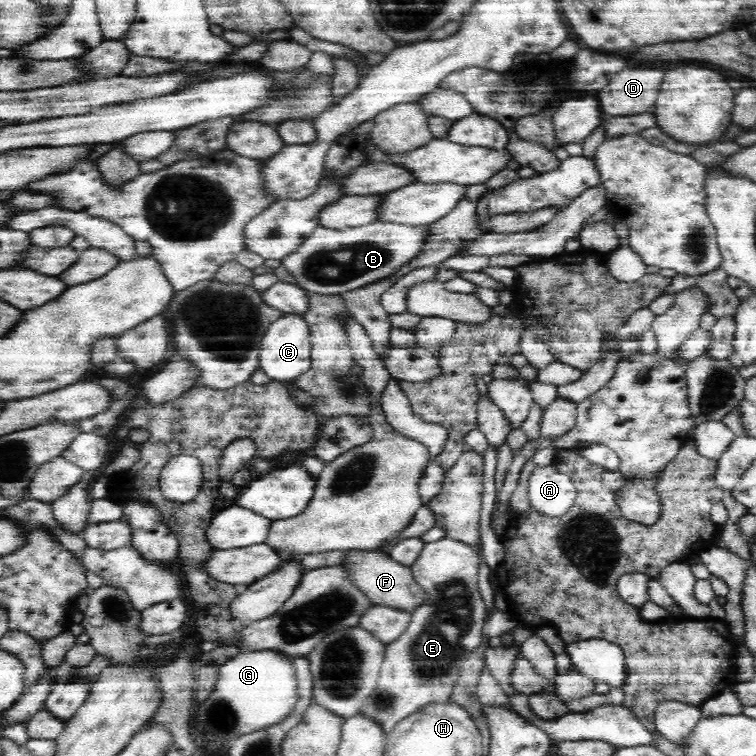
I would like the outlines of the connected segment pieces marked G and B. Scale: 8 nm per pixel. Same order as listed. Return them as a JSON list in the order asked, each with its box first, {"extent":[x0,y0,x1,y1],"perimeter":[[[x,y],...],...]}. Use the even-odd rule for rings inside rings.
[{"extent":[190,650,298,741],"perimeter":[[[274,650],[240,651],[236,658],[220,665],[214,690],[204,702],[194,706],[190,731],[202,730],[208,739],[214,736],[232,741],[282,722],[292,714],[298,698],[294,664],[290,660]],[[270,678],[274,678],[274,688],[270,688]]]},{"extent":[281,220,432,294],"perimeter":[[[378,220],[364,226],[354,226],[342,230],[324,228],[318,225],[310,233],[309,237],[294,254],[288,254],[286,259],[281,260],[281,265],[286,267],[290,276],[294,277],[294,284],[307,292],[316,294],[344,294],[346,291],[372,285],[373,282],[384,281],[386,277],[392,277],[402,266],[414,262],[425,252],[425,238],[432,233],[432,223],[422,226],[406,226],[400,222],[380,222]]]}]

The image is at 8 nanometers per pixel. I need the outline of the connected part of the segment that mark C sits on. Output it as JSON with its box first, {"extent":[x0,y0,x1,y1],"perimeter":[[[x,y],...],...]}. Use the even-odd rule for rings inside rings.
{"extent":[259,314,311,381],"perimeter":[[[285,314],[274,320],[266,330],[259,353],[259,368],[272,381],[294,381],[310,368],[311,364],[311,332],[308,323],[300,314]]]}

